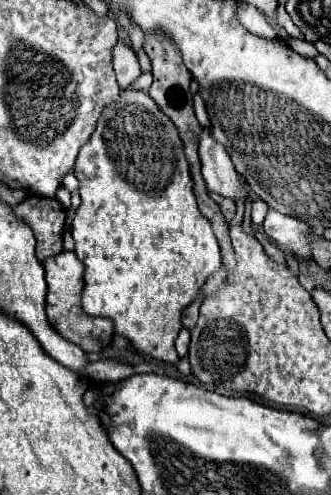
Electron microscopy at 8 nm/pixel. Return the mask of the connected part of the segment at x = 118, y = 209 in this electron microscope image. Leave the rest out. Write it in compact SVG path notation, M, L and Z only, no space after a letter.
M124 89L120 93L120 99L116 101L116 105L108 105L108 109L104 109L96 131L90 135L86 145L80 149L80 153L76 157L76 165L74 165L74 175L80 183L80 197L82 197L82 203L80 203L76 217L72 221L72 237L76 241L74 253L78 255L78 259L86 267L86 271L84 271L84 283L86 285L82 289L82 309L88 315L112 319L114 321L114 333L126 337L138 351L142 351L142 353L146 353L154 359L168 361L172 365L178 363L180 357L174 349L174 339L178 337L178 331L182 329L182 323L180 323L182 311L196 299L196 295L200 293L200 287L206 283L206 279L212 277L222 267L222 261L220 261L220 247L216 245L216 237L212 233L212 227L208 225L208 219L198 211L196 197L192 193L190 167L188 167L188 161L184 157L184 147L182 147L182 141L178 137L176 125L170 121L168 115L164 115L160 111L160 107L152 101L152 97L148 97L148 93Z

